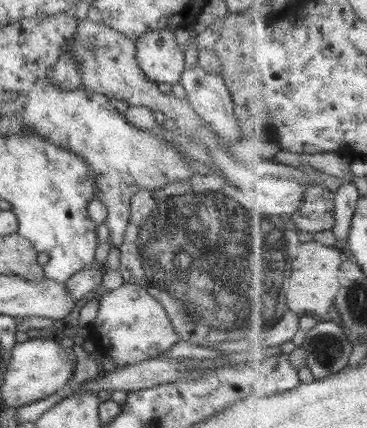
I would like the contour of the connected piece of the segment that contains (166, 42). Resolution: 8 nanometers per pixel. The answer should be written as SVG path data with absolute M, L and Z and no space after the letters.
M148 31L135 41L136 61L148 81L154 83L178 83L184 71L183 51L178 48L173 32Z

